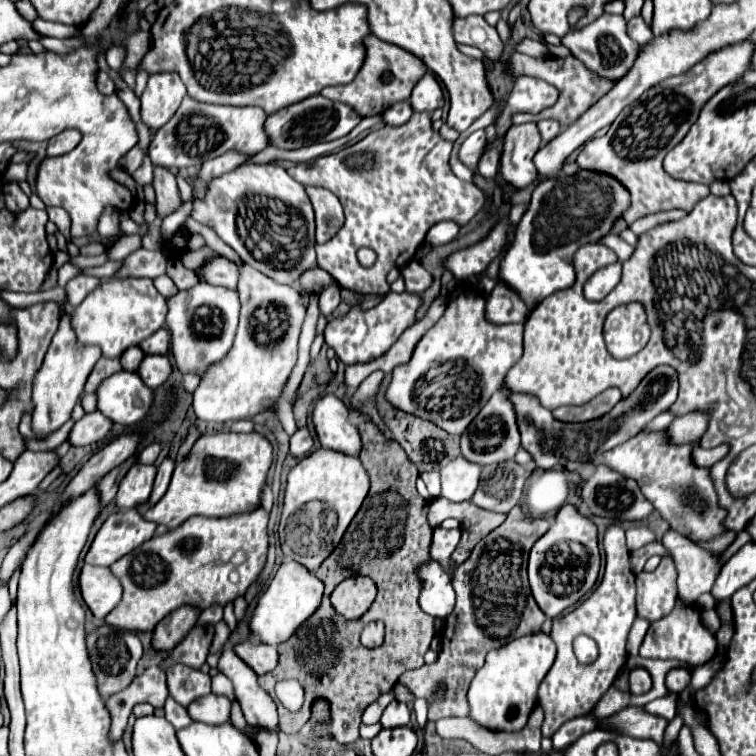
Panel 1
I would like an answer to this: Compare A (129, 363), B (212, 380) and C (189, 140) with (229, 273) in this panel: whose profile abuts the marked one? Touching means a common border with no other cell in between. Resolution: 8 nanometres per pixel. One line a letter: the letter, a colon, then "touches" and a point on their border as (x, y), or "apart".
A: apart
B: touches (238, 277)
C: apart

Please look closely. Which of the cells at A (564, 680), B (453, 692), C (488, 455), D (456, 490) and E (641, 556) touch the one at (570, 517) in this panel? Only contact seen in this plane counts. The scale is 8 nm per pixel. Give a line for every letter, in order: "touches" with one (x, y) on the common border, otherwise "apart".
A: touches (573, 607)
B: touches (527, 574)
C: apart
D: apart
E: apart

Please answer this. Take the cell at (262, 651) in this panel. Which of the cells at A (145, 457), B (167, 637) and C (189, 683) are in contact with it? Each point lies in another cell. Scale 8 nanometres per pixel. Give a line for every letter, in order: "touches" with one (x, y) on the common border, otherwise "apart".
A: apart
B: apart
C: apart

